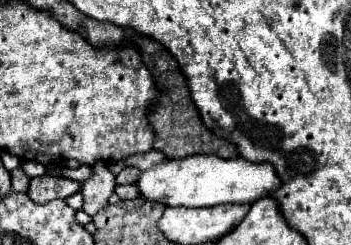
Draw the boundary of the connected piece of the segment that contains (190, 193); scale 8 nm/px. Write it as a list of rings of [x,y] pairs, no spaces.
[[[189,155],[185,159],[167,159],[141,173],[137,179],[141,197],[165,203],[169,207],[215,207],[225,203],[255,203],[281,187],[281,179],[269,163],[251,163],[243,157],[221,159],[217,155]]]

